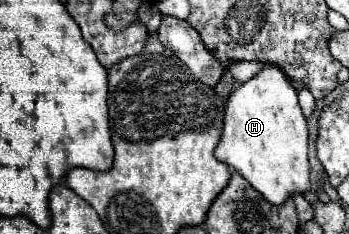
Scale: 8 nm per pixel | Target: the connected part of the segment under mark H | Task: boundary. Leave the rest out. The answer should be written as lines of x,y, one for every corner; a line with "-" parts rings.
263,63
261,71
245,83
239,83
225,103
225,119
221,139
215,147
215,157
241,173
267,201
281,205
293,193
305,193
309,189
309,161
307,161
307,123
297,101
297,91
291,79
279,65

